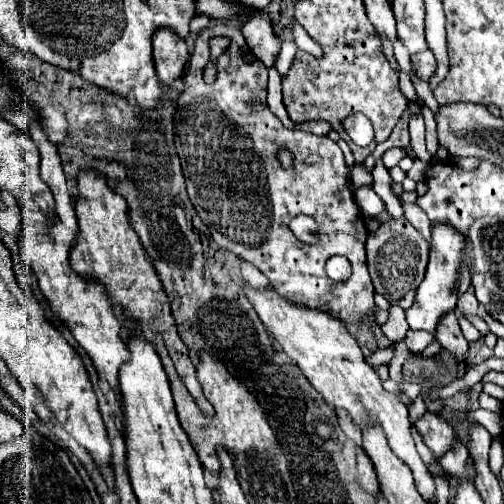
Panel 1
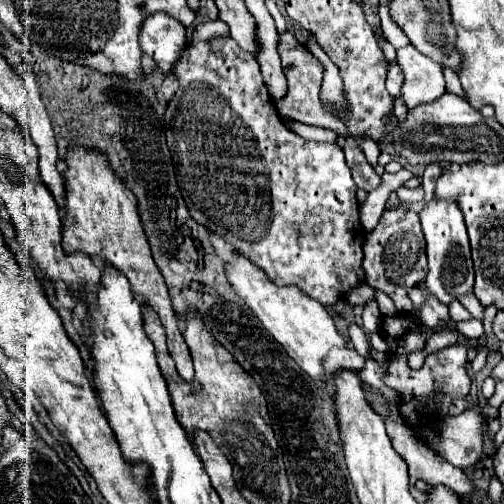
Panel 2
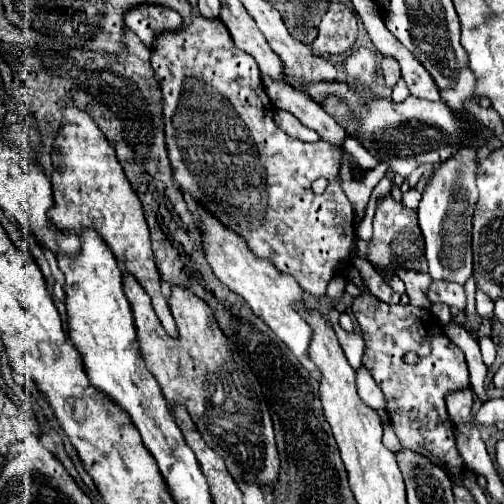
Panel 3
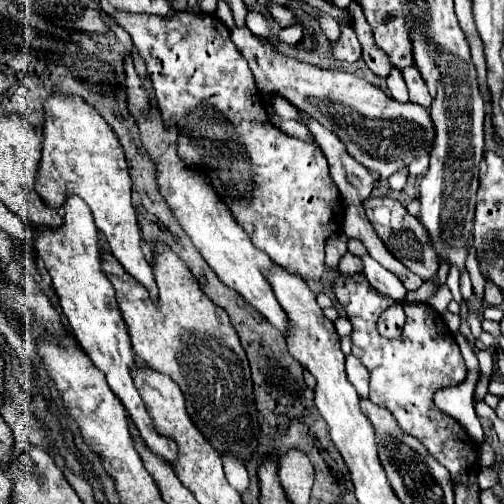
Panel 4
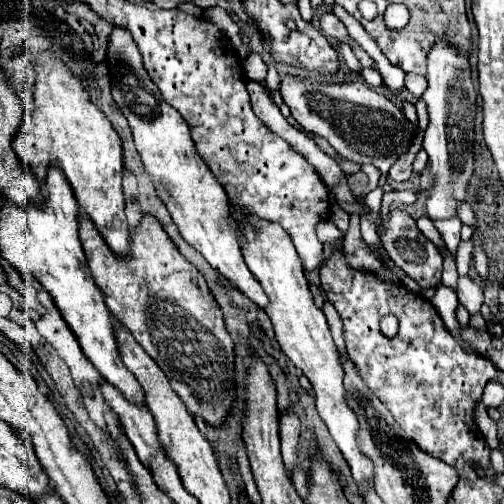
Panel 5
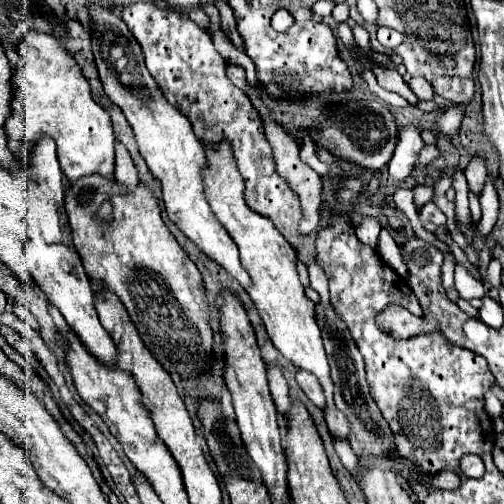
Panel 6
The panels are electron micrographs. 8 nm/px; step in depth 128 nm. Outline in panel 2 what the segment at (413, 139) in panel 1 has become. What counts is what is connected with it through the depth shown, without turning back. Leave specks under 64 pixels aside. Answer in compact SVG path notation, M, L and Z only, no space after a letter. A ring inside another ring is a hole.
M412 44L398 50L398 66L404 72L402 98L408 108L432 102L444 94L444 76L440 64L418 52Z

